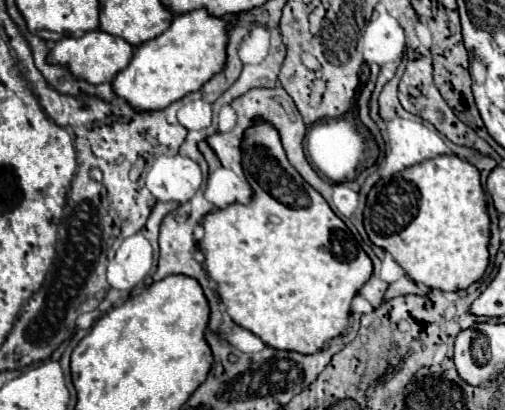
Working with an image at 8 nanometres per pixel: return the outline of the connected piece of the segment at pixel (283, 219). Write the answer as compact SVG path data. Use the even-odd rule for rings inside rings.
M256 119L246 131L244 131L244 141L240 145L242 149L242 169L246 175L246 181L252 187L252 199L250 203L232 203L224 209L216 209L212 213L204 215L202 227L204 227L204 237L198 241L198 249L204 253L204 269L208 273L208 277L212 281L216 281L216 291L222 299L222 303L226 305L228 315L232 317L232 321L236 321L238 325L244 325L244 329L256 333L266 345L274 347L274 349L284 349L284 351L296 351L296 353L316 353L324 347L324 341L338 337L350 323L350 303L354 299L354 295L358 293L358 289L370 279L372 275L372 261L366 255L366 251L358 245L358 241L354 239L354 235L350 233L350 229L344 225L344 221L330 209L330 205L326 203L326 199L316 193L316 189L312 189L302 177L300 173L296 173L296 169L290 165L290 161L286 159L286 153L282 149L280 143L280 135L276 131L274 125L268 125L268 121L260 121Z

